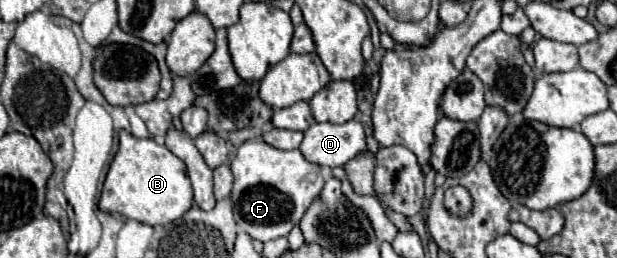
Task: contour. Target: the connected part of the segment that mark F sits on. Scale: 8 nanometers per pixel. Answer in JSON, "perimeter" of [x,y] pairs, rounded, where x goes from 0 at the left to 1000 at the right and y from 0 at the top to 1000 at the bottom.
{"perimeter":[[[402,543],[382,574],[373,651],[379,667],[379,845],[399,907],[421,938],[467,915],[470,884],[486,860],[496,806],[525,729],[525,682],[515,636],[499,628],[486,581],[451,581],[428,543]]]}

